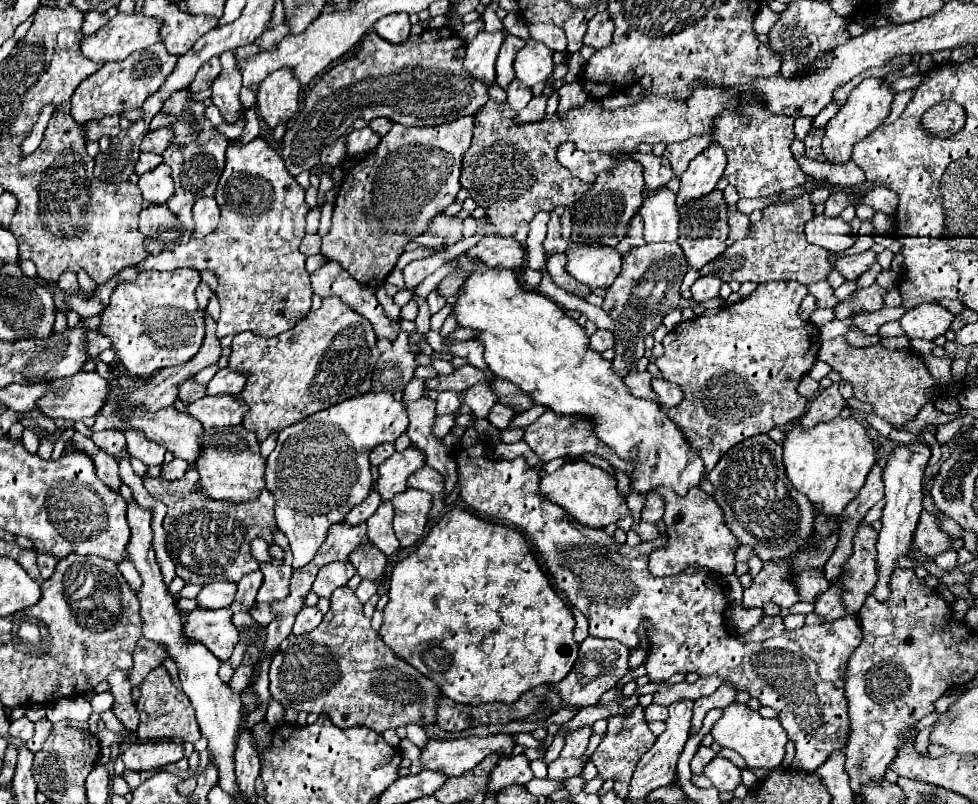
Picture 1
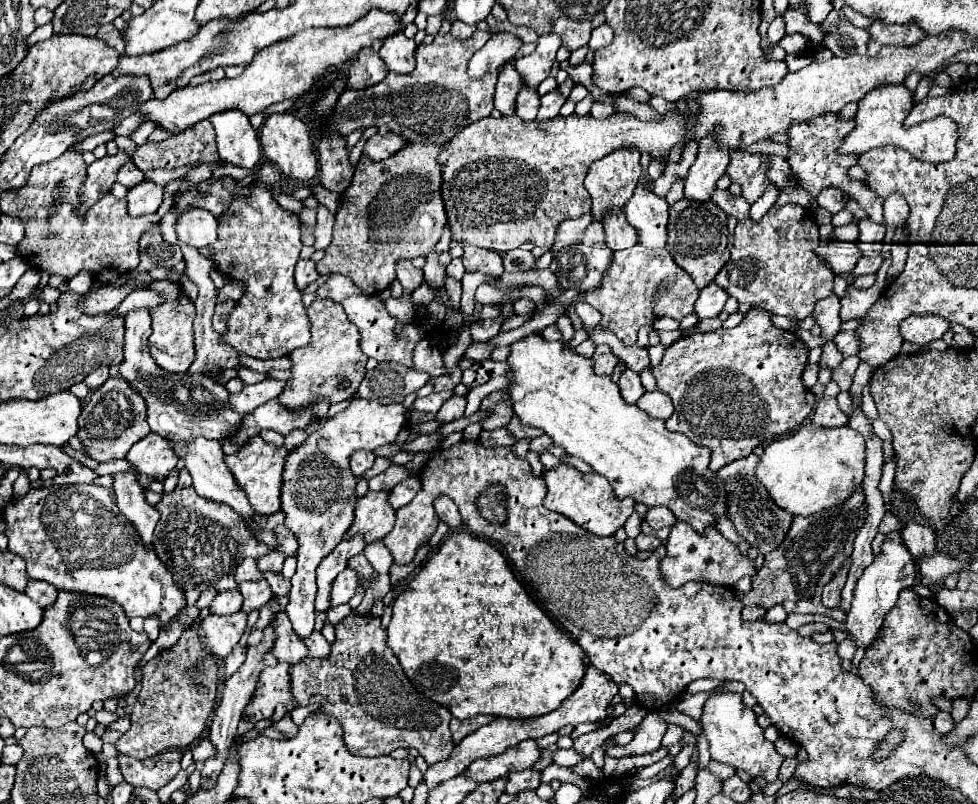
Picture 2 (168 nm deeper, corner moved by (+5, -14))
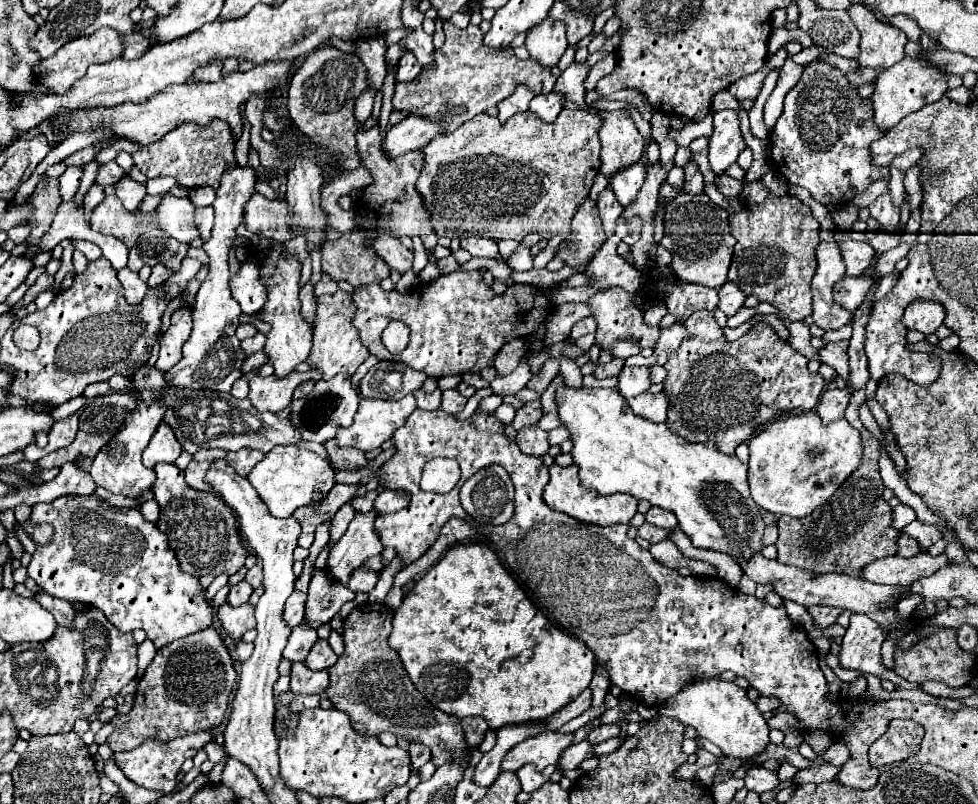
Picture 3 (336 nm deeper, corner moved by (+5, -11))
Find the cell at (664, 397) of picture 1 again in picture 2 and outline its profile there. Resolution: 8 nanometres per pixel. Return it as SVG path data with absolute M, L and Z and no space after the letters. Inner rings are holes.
M653 390L653 392L645 392L639 400L637 406L641 410L645 410L649 416L659 418L659 420L667 420L673 414L673 402L671 398L667 398L667 394Z

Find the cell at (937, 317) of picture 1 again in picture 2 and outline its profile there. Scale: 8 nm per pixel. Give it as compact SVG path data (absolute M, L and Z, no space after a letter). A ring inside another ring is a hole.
M909 316L899 326L901 338L917 346L925 346L933 340L939 340L947 330L949 322L941 316Z

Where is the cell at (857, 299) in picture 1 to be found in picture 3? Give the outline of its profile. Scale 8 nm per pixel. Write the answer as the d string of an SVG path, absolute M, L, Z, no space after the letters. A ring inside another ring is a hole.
M845 275L843 279L839 279L835 283L835 291L833 291L835 303L845 307L847 311L855 311L865 301L865 295L867 295L871 283L873 283L873 279L865 277L865 275L861 275L861 277Z

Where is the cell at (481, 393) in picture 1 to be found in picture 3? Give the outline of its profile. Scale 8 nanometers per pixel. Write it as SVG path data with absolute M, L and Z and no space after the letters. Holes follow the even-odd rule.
M533 401L533 403L527 403L523 409L517 411L515 419L513 419L513 429L523 429L523 427L531 427L535 425L543 415L543 409L541 409L541 403L539 401Z

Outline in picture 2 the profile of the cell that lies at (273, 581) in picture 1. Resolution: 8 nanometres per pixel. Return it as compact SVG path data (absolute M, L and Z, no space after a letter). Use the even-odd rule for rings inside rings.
M275 612L269 626L275 626L275 646L271 648L271 654L287 664L301 662L307 658L307 646L301 638L295 638L295 632L291 630L291 622L287 618L287 612Z

